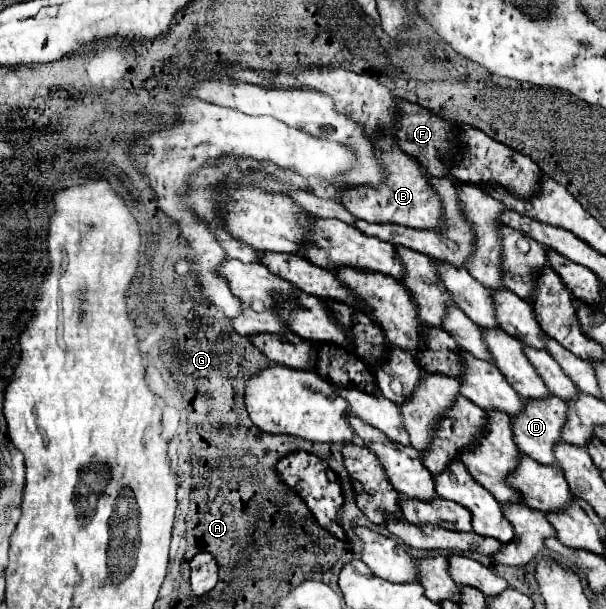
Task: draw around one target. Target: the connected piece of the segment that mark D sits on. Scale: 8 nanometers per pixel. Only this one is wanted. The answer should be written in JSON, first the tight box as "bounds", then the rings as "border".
{"bounds":[512,396,566,464],"border":[[[558,396],[548,398],[522,398],[524,410],[512,416],[512,434],[520,452],[528,454],[540,464],[554,464],[552,448],[560,442],[560,430],[566,420],[566,402]]]}

